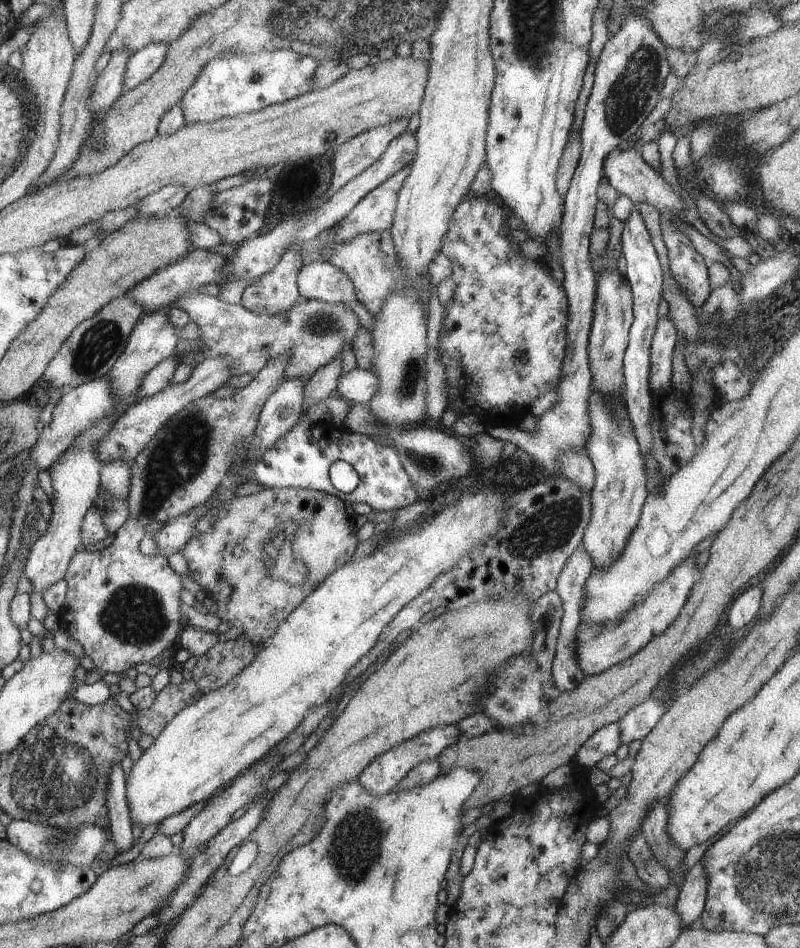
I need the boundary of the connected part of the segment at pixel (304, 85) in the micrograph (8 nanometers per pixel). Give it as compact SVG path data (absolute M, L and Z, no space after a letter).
M288 49L262 50L254 55L229 52L209 62L178 105L182 109L186 124L211 123L224 117L261 111L267 106L290 101L314 90L313 76L318 65L317 59Z

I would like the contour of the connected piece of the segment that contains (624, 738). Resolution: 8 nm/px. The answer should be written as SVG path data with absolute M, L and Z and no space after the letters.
M648 698L629 710L620 720L621 742L630 744L633 740L642 740L658 724L666 705L662 700Z

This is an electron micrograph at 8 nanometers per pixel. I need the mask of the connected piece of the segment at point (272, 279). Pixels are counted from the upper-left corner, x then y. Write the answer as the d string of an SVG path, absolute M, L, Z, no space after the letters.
M300 245L291 246L278 264L258 282L246 286L241 294L241 305L248 310L277 315L296 306L302 296L297 278L302 268Z

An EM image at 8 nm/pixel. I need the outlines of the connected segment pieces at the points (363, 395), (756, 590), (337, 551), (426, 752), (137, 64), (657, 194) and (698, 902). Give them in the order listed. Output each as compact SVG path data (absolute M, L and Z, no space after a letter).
M355 368L346 376L339 378L337 390L344 400L360 404L369 404L379 391L380 379L373 371Z
M748 586L747 589L732 600L732 606L728 608L726 620L734 630L744 629L757 618L757 612L763 594L758 586Z
M298 487L284 488L266 488L255 495L236 496L234 495L228 502L222 503L217 509L210 509L203 517L197 520L193 528L192 538L185 544L181 550L182 556L186 559L189 568L189 577L196 580L200 586L204 587L209 596L216 599L218 611L216 614L223 620L232 622L232 626L242 628L244 637L250 639L254 646L264 646L269 643L274 636L276 629L280 626L288 615L302 604L302 601L318 588L318 585L329 577L335 570L350 562L354 550L356 550L358 538L354 534L354 526L346 518L346 506L344 501L337 496L326 494L322 491L313 491L310 489L301 489Z
M457 724L425 730L418 736L409 738L408 741L401 742L400 745L393 746L388 752L377 757L358 777L357 782L373 795L387 795L409 774L410 770L422 761L437 759L445 748L453 745L459 739L460 735L462 734Z
M154 43L132 54L124 71L124 90L131 91L141 82L150 78L164 62L169 45Z
M616 147L606 158L603 164L604 181L608 181L610 186L617 190L619 194L628 196L635 206L642 202L654 206L660 212L670 211L678 217L684 218L684 199L672 188L669 182L666 182L662 175L649 164L644 162L642 155L637 148L622 151Z
M697 862L685 876L673 909L681 918L682 928L698 926L707 895L707 878L703 864Z

